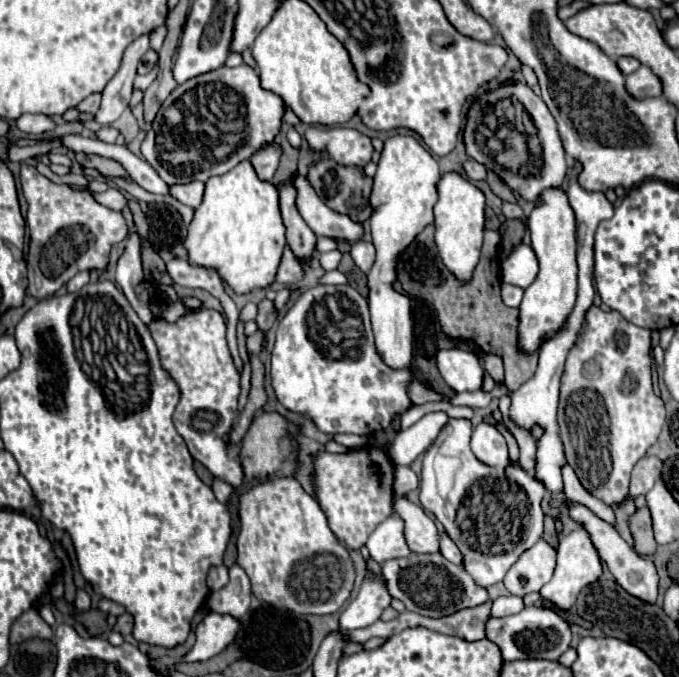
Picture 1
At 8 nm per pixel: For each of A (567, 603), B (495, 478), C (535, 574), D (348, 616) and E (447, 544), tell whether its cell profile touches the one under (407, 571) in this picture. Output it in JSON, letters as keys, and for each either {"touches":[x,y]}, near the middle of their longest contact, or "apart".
{"A":"apart","B":{"touches":[473,579]},"C":"apart","D":{"touches":[385,587]},"E":{"touches":[449,560]}}

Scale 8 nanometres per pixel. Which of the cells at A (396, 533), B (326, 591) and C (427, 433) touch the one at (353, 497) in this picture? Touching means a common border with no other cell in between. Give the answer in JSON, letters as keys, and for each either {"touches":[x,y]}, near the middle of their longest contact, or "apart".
{"A":{"touches":[377,525]},"B":{"touches":[329,524]},"C":{"touches":[390,458]}}

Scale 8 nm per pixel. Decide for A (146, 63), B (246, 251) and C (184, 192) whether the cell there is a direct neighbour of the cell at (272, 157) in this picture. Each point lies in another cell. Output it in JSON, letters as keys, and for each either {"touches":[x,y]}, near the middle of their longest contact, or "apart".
{"A":"apart","B":{"touches":[256,172]},"C":"apart"}

